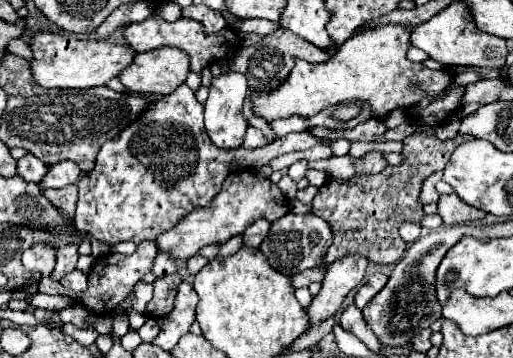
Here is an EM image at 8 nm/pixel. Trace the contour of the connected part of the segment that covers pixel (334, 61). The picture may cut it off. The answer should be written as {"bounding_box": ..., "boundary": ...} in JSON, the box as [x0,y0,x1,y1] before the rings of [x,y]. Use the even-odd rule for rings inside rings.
{"bounding_box":[249,25,451,121],"boundary":[[[381,25],[363,33],[355,33],[347,39],[335,55],[325,63],[307,63],[303,59],[295,61],[289,77],[273,91],[249,91],[251,109],[257,117],[265,121],[275,121],[283,117],[303,117],[309,119],[323,111],[325,107],[337,105],[341,101],[361,101],[371,107],[373,117],[383,119],[393,109],[403,109],[419,103],[427,95],[441,93],[451,75],[445,71],[425,69],[421,63],[411,63],[405,53],[409,49],[411,29],[401,25]]]}

